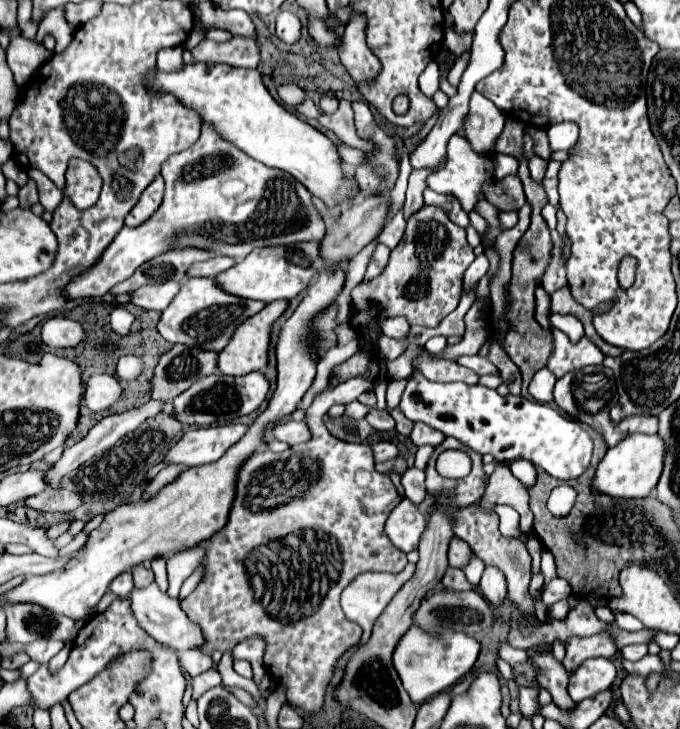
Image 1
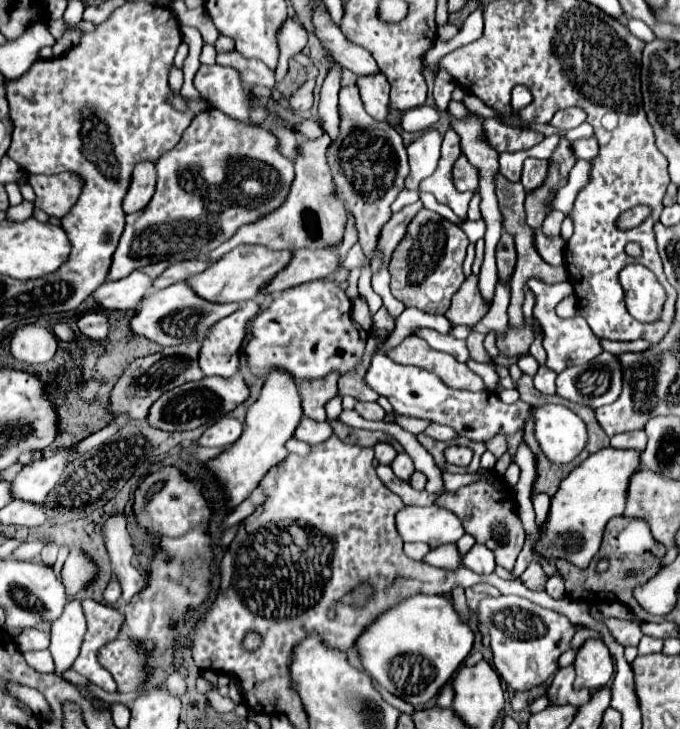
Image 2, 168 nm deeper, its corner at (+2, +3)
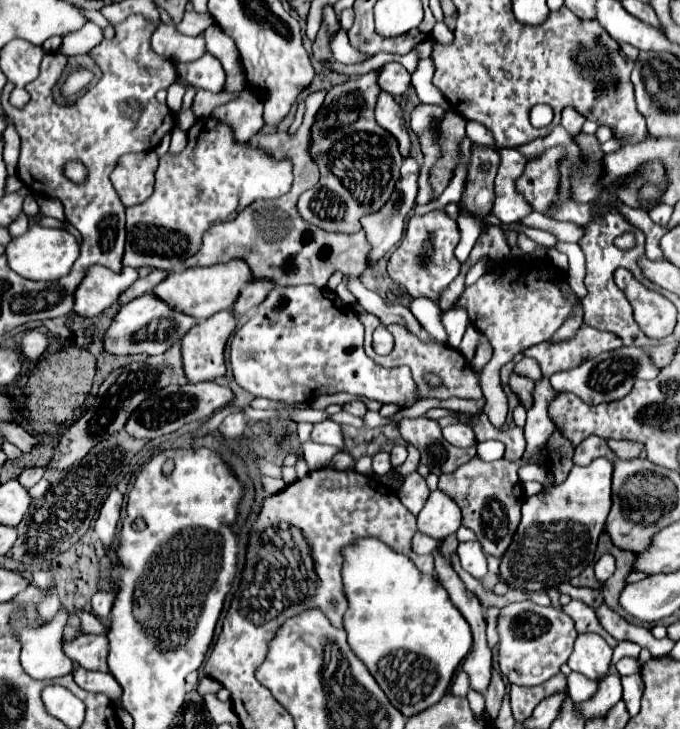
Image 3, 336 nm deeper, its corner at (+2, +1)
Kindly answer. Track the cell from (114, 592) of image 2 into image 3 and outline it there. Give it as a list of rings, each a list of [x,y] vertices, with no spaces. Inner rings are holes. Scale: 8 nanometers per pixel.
[[[101,589],[93,595],[91,605],[93,605],[93,613],[97,617],[107,617],[113,609],[113,599],[115,599],[115,589]]]

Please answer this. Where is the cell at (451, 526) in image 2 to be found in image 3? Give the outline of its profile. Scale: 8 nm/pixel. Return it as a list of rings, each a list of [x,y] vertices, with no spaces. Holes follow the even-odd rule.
[[[431,491],[425,507],[417,515],[417,531],[437,541],[453,535],[461,527],[461,511],[445,493]]]

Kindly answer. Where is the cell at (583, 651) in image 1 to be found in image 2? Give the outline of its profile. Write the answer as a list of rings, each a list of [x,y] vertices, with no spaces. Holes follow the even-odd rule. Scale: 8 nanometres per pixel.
[[[573,665],[559,669],[547,689],[549,705],[577,705],[577,707],[585,705],[585,701],[589,701],[589,691],[575,689],[573,681],[575,681]]]

